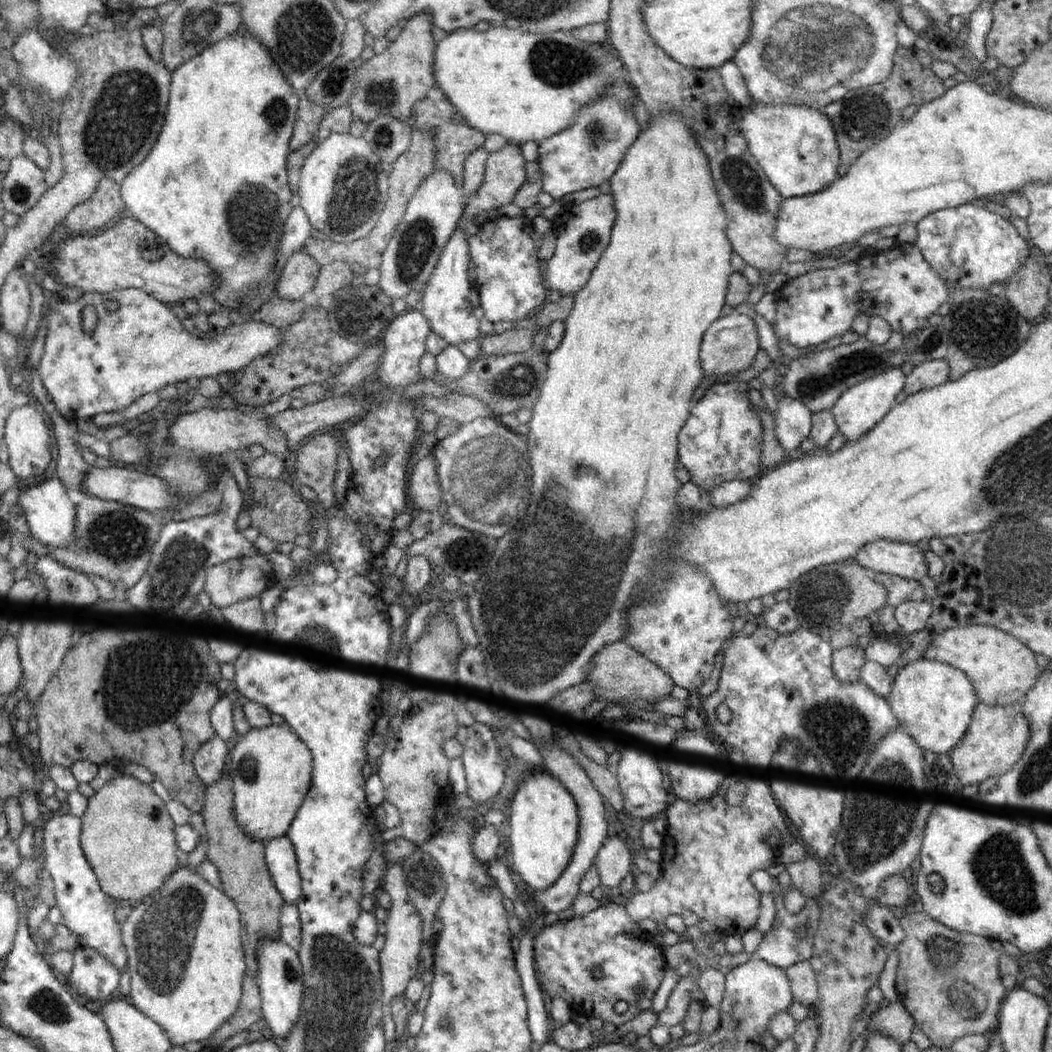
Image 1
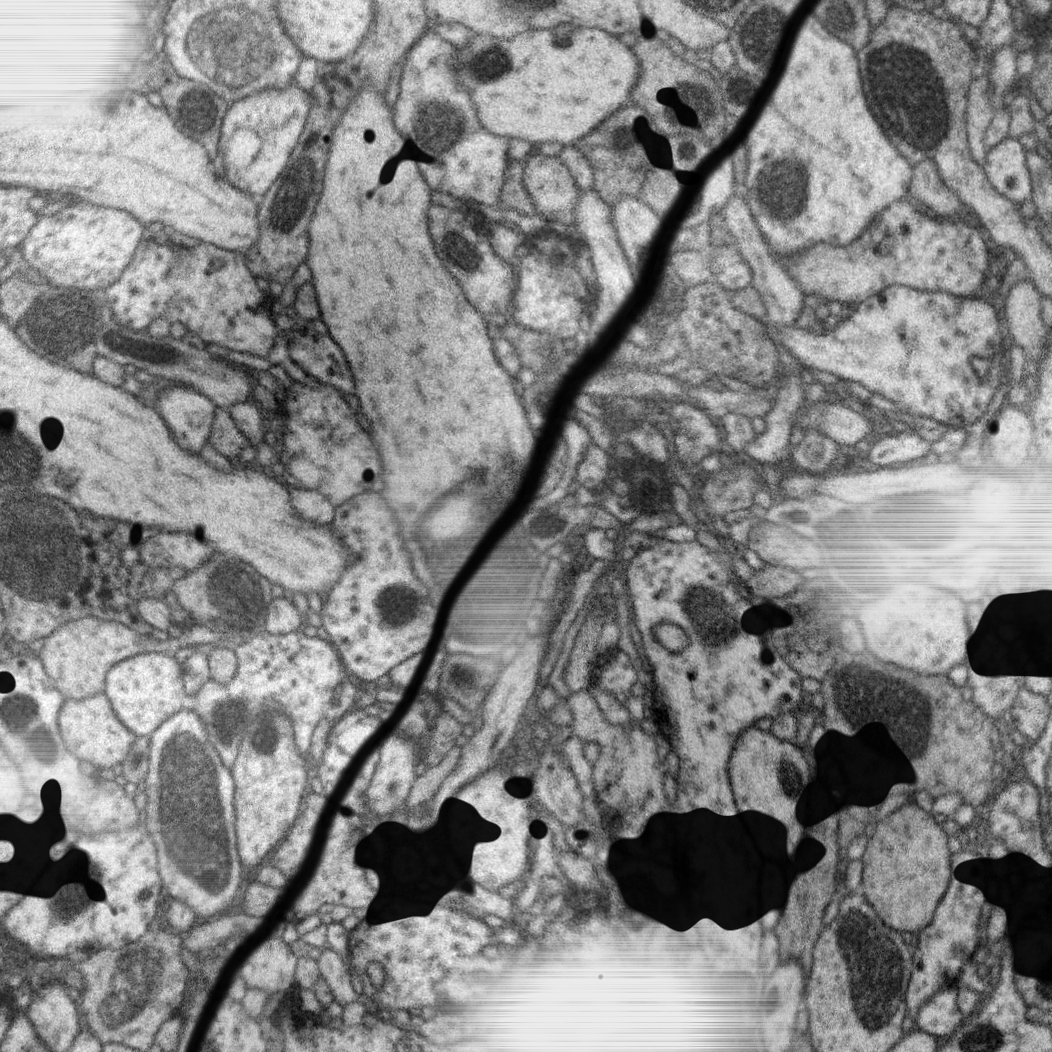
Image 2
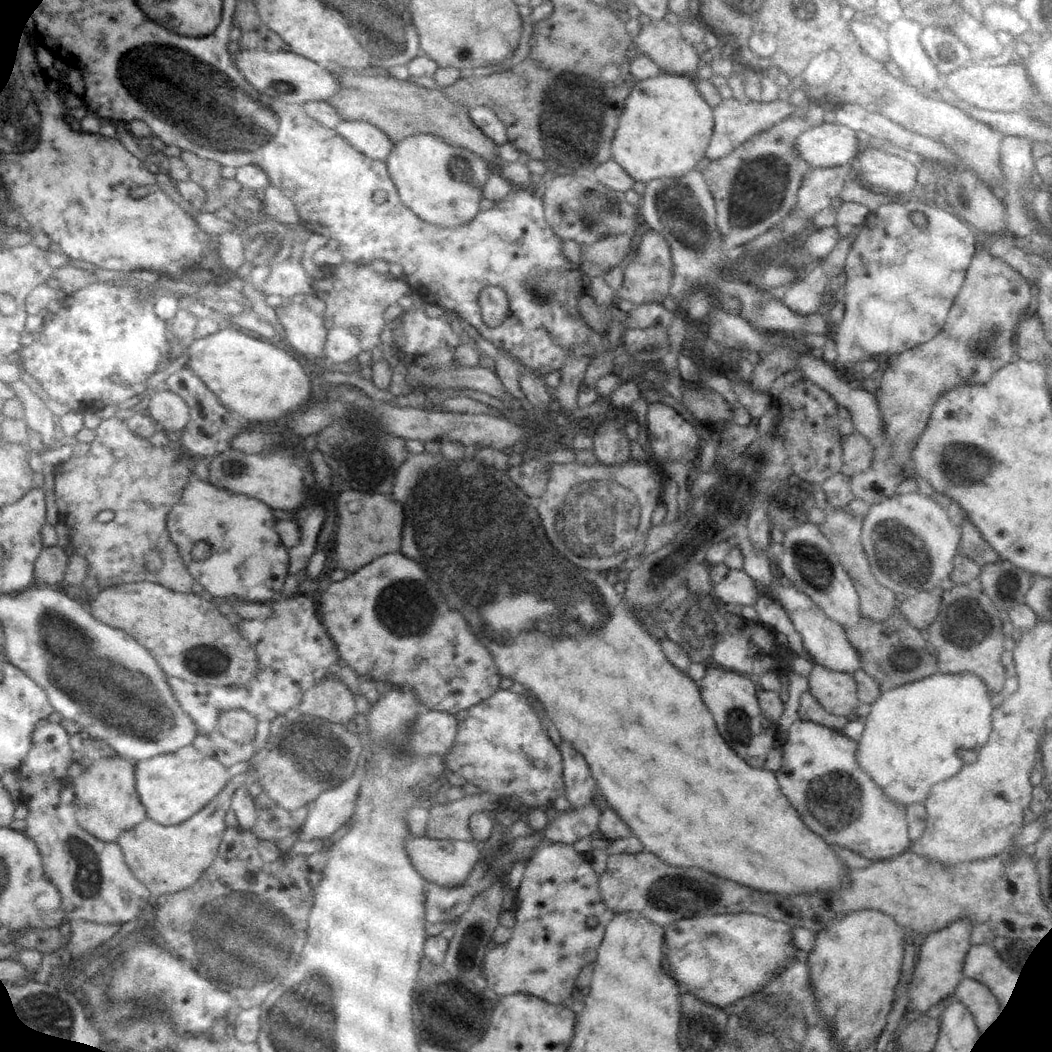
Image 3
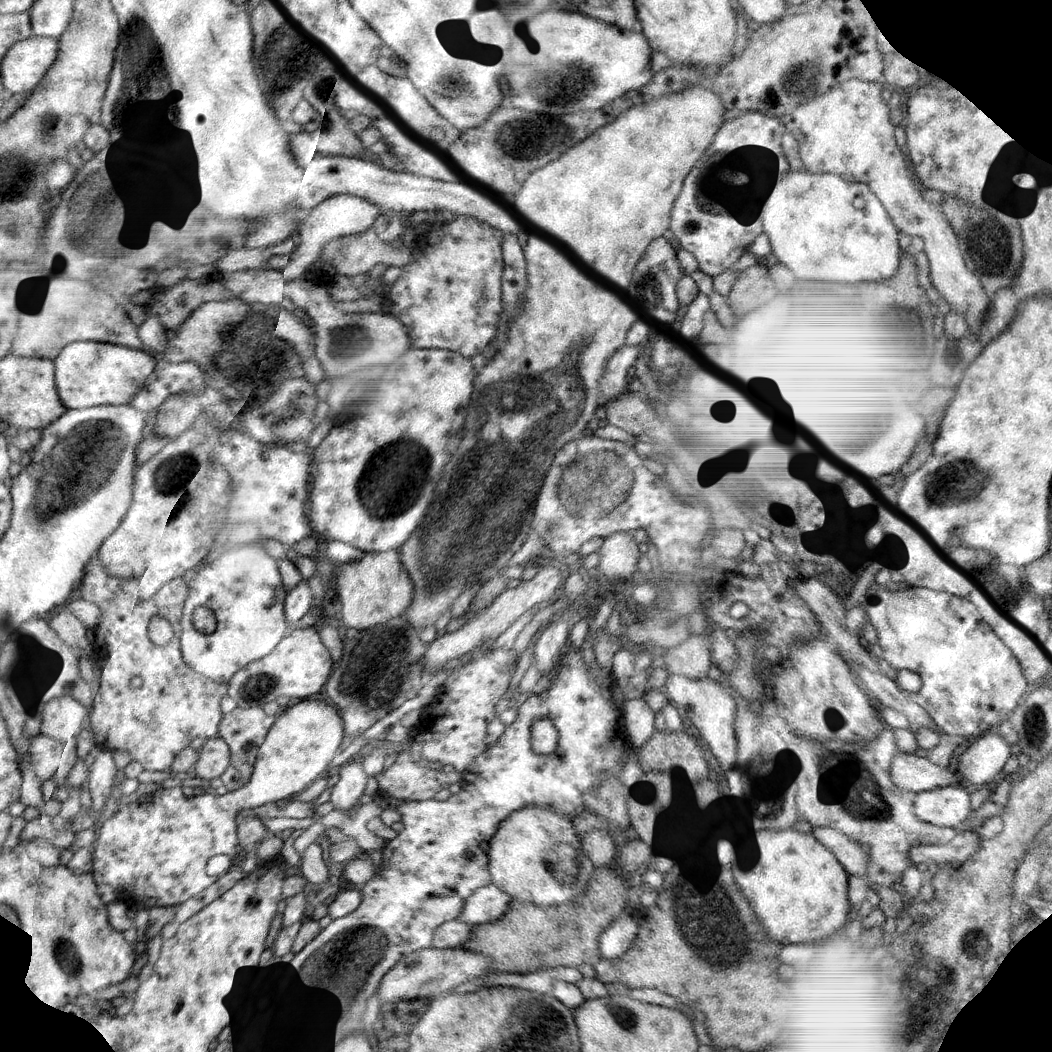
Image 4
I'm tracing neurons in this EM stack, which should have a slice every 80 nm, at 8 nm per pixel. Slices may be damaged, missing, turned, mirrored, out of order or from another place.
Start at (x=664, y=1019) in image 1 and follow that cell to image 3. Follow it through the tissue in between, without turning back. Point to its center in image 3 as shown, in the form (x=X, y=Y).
(x=36, y=416)

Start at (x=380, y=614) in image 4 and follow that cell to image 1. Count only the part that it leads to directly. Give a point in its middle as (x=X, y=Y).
(x=616, y=673)

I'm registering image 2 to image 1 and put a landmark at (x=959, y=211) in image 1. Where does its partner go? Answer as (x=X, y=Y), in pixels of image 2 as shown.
(x=102, y=206)

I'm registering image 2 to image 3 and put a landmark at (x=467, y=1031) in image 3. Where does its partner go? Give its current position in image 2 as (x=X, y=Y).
(x=60, y=304)

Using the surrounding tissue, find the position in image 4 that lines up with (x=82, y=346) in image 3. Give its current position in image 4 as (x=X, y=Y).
(x=154, y=854)

